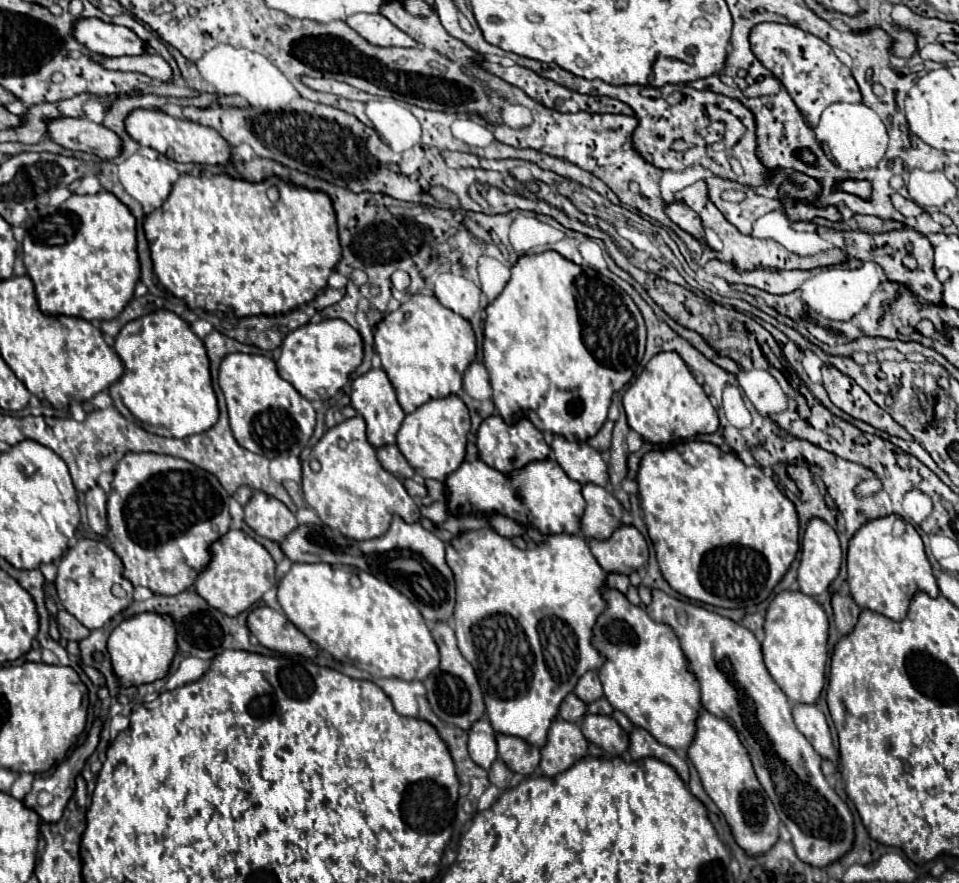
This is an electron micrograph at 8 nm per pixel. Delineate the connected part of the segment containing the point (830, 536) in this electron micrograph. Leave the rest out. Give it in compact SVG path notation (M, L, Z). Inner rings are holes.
M810 521L802 539L802 559L798 569L800 591L818 597L828 591L830 583L840 575L842 549L838 535L826 521Z

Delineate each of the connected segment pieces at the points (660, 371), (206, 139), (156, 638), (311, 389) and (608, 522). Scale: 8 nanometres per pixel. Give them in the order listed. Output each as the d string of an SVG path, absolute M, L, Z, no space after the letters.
M658 353L658 357L652 357L640 377L624 393L622 403L630 429L652 445L672 445L718 429L716 409L678 353Z
M136 109L128 119L126 119L126 131L130 133L132 139L138 143L156 149L158 153L166 155L172 161L178 163L202 163L202 165L226 165L232 161L232 147L230 143L220 137L214 129L198 125L194 121L182 121L174 119L162 111L146 111L146 109Z
M154 611L136 613L134 617L124 619L118 627L114 627L114 631L108 637L108 653L112 661L112 671L118 677L120 687L138 687L144 683L154 683L156 679L164 679L168 675L168 669L174 661L176 651L178 651L178 629L174 619L166 613L154 613Z
M324 319L316 325L306 323L288 333L282 341L282 355L276 365L278 373L290 381L302 397L308 401L328 401L350 381L350 375L362 365L362 357L360 333L342 319Z
M594 483L582 487L586 499L586 511L580 521L580 531L586 539L606 541L622 525L622 505L620 501Z

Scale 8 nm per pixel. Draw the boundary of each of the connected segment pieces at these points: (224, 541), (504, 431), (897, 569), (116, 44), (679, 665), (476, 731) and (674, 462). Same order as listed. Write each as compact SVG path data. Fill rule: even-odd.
M228 531L212 545L212 561L198 575L194 589L210 607L226 613L228 617L236 617L258 603L274 583L274 559L270 553L244 531Z
M492 415L482 421L482 425L478 429L476 445L480 451L480 459L486 465L502 471L504 475L510 475L510 473L526 467L532 461L544 461L552 453L552 449L544 441L544 435L528 419L520 419L516 425L506 425L500 415Z
M890 515L884 519L874 519L866 523L858 533L850 539L846 567L848 567L848 585L850 595L860 609L868 609L880 613L892 621L902 621L908 613L908 605L918 591L928 593L930 597L938 597L938 585L932 575L930 561L924 553L924 543L918 531L906 523L906 531L900 537L892 535L894 521L898 517Z
M80 19L74 27L74 37L102 57L136 57L144 55L144 41L126 27L102 23L98 19Z
M616 589L604 593L608 609L594 625L594 647L606 657L598 675L604 697L622 711L632 725L646 729L658 743L678 751L694 741L694 725L702 713L700 683L688 667L688 659L670 625L656 623L642 607L632 605Z
M478 721L474 729L468 733L468 751L476 765L482 769L490 769L490 765L498 759L498 745L496 745L496 731L488 721Z
M688 441L688 443L680 443L668 451L650 451L644 455L642 463L640 463L640 471L638 471L638 487L640 487L640 507L644 513L644 521L648 527L648 535L654 543L654 551L656 551L656 559L662 571L662 577L668 581L668 585L678 591L680 595L692 599L692 601L700 601L712 607L724 607L724 609L742 609L742 607L750 607L750 605L758 605L764 599L770 597L772 589L780 583L780 579L786 575L786 571L790 569L792 561L796 559L796 553L800 549L800 523L798 523L798 513L794 503L778 489L776 481L772 477L766 477L762 473L760 467L748 467L744 465L738 455L734 453L724 453L722 449L718 449L712 443L702 443L702 441Z

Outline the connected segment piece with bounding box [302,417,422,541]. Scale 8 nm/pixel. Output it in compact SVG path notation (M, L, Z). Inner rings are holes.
M362 417L346 419L344 423L334 425L314 445L310 457L302 461L302 491L306 503L316 509L324 525L354 541L384 535L394 513L406 523L416 523L422 519L420 507L406 493L402 481L382 469L376 449L366 439L366 423ZM312 459L320 461L320 471L310 469Z

